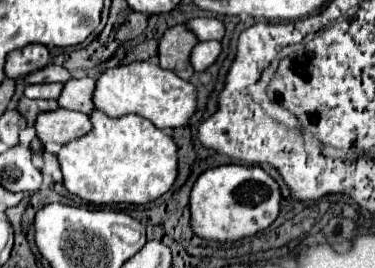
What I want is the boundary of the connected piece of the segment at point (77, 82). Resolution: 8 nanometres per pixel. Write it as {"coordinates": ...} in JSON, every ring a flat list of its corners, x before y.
{"coordinates":[[82,77,82,79,70,79,64,85,64,91,58,99,60,107,64,109,74,109,74,111,82,111,82,113,90,113,94,111,94,85,96,79,92,77]]}

